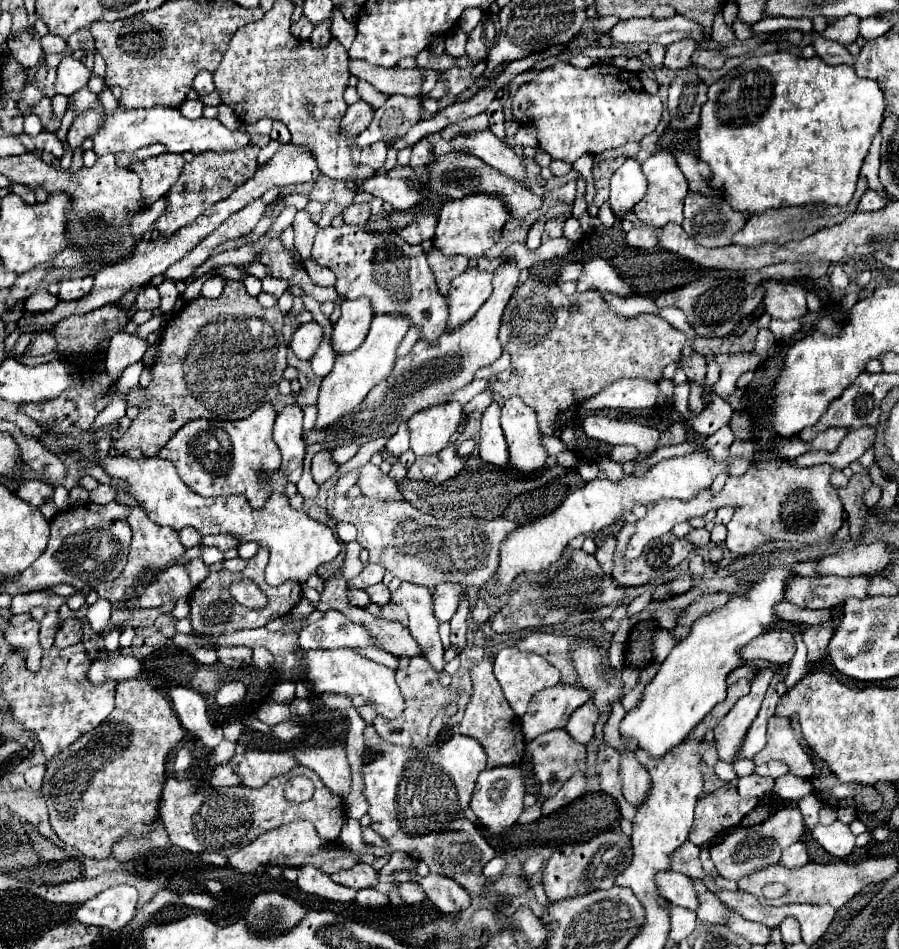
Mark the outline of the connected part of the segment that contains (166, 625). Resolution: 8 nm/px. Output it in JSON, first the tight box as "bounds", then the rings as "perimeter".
{"bounds":[154,614,176,636],"perimeter":[[[160,614],[156,618],[156,624],[154,624],[162,634],[168,634],[168,636],[174,636],[176,630],[174,630],[174,618],[172,614]]]}

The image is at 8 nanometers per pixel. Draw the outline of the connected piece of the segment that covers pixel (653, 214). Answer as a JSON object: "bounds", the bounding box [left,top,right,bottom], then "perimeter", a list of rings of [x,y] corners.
{"bounds":[634,150,688,228],"perimeter":[[[658,150],[642,164],[642,170],[648,180],[648,190],[646,190],[646,196],[634,206],[634,214],[642,222],[648,222],[656,228],[662,228],[668,222],[682,224],[682,206],[684,206],[684,198],[688,194],[688,182],[684,178],[684,174],[680,172],[674,156],[668,150]]]}

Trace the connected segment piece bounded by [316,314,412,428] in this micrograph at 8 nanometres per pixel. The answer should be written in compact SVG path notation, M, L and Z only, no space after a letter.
M376 314L372 318L370 330L366 340L350 354L344 354L340 358L336 358L336 364L332 368L332 372L322 380L320 384L320 396L318 396L318 420L316 420L316 428L326 428L336 424L344 414L352 412L364 398L366 394L380 384L380 380L386 380L392 374L394 362L396 362L396 350L402 342L402 336L408 332L410 328L410 320L408 316L384 316L384 314Z

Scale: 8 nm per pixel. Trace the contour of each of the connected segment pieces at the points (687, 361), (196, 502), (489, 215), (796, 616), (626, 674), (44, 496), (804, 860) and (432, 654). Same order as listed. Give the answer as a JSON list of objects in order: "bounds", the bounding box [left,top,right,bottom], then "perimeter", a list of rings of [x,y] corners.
[{"bounds":[680,354,706,382],"perimeter":[[[690,354],[690,356],[682,356],[680,358],[680,366],[686,372],[686,376],[690,380],[702,382],[706,376],[706,360],[700,354]]]},{"bounds":[46,428,340,586],"perimeter":[[[52,428],[46,430],[46,434],[54,436],[56,442],[66,454],[76,454],[78,460],[94,462],[100,466],[110,478],[126,482],[128,494],[148,512],[148,518],[156,524],[170,526],[174,530],[182,530],[186,526],[196,528],[202,536],[206,534],[230,534],[238,540],[238,544],[256,542],[262,548],[270,550],[270,562],[266,568],[266,582],[272,586],[278,586],[286,580],[294,580],[304,584],[310,574],[316,572],[316,568],[324,562],[332,562],[340,554],[340,542],[332,528],[308,518],[302,510],[294,510],[288,502],[288,496],[284,494],[288,478],[284,472],[260,472],[260,482],[270,488],[270,496],[264,504],[264,508],[252,508],[248,506],[248,500],[244,496],[222,496],[222,498],[204,498],[196,492],[192,492],[176,474],[176,468],[172,462],[162,460],[158,456],[142,456],[142,458],[130,458],[124,454],[112,456],[106,454],[102,458],[98,456],[98,444],[96,444],[96,432],[88,430],[80,436],[60,436],[58,432],[52,432]]]},{"bounds":[434,194,510,258],"perimeter":[[[468,194],[460,200],[448,200],[444,202],[442,212],[438,216],[434,246],[446,252],[448,256],[454,256],[454,254],[464,254],[468,258],[482,256],[498,242],[502,226],[506,224],[508,218],[510,218],[510,212],[504,200],[492,194]]]},{"bounds":[776,602,832,626],"perimeter":[[[790,602],[776,606],[776,614],[780,614],[782,620],[798,622],[798,624],[806,624],[806,626],[826,622],[832,616],[830,610],[804,610],[804,608],[798,608],[796,604],[790,604]]]},{"bounds":[622,666,639,697],"perimeter":[[[625,666],[622,673],[622,679],[624,682],[624,687],[622,688],[622,697],[626,692],[630,692],[634,686],[636,686],[636,682],[639,676],[639,669]]]},{"bounds":[16,480,54,506],"perimeter":[[[26,480],[16,490],[16,494],[32,506],[42,506],[46,500],[52,500],[52,492],[54,488],[42,480]]]},{"bounds":[780,842,808,868],"perimeter":[[[796,842],[792,846],[788,846],[782,852],[780,864],[784,864],[784,868],[802,868],[804,864],[808,864],[808,852],[804,848],[802,842]]]},{"bounds":[392,582,446,672],"perimeter":[[[402,582],[402,586],[394,592],[392,602],[400,604],[410,616],[410,634],[424,648],[424,658],[442,672],[446,666],[444,646],[438,636],[438,620],[432,612],[432,592],[424,586],[416,586],[410,582]]]}]

